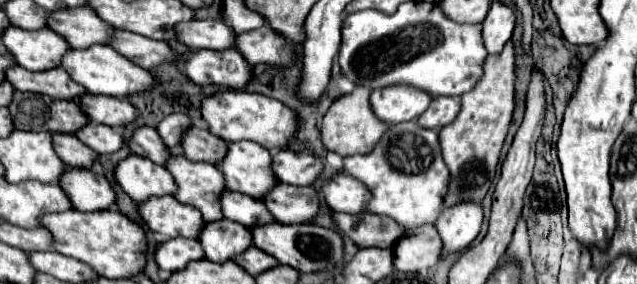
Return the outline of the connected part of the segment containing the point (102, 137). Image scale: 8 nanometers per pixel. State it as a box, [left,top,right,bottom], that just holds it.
[75,122,125,154]

